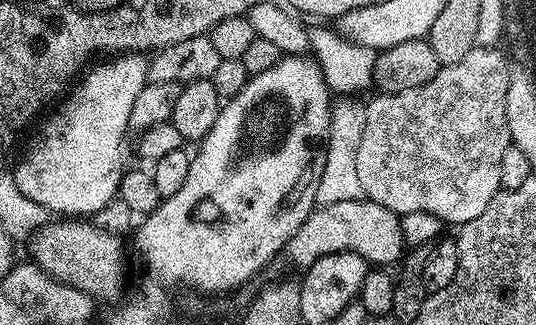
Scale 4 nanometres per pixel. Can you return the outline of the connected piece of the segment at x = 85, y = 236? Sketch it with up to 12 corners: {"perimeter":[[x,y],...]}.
{"perimeter":[[73,217],[32,236],[36,265],[94,301],[122,298],[120,234]]}

